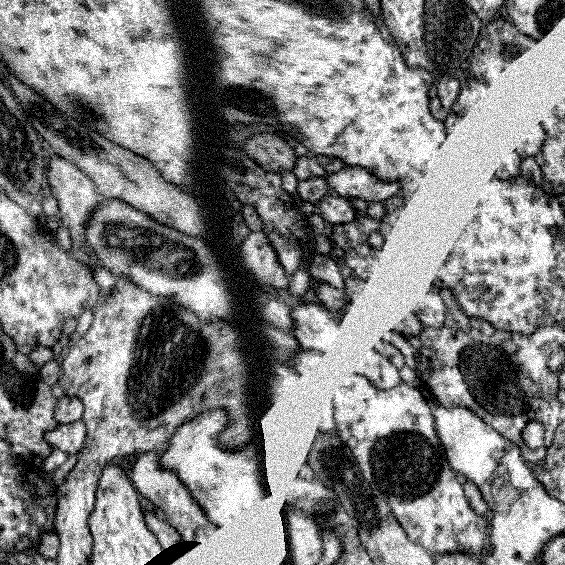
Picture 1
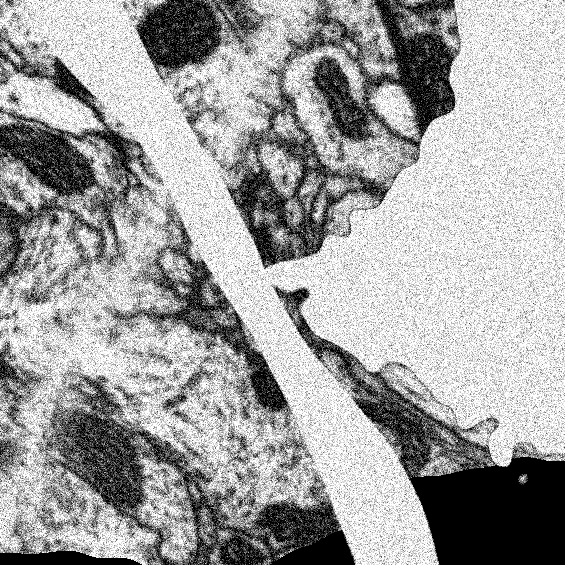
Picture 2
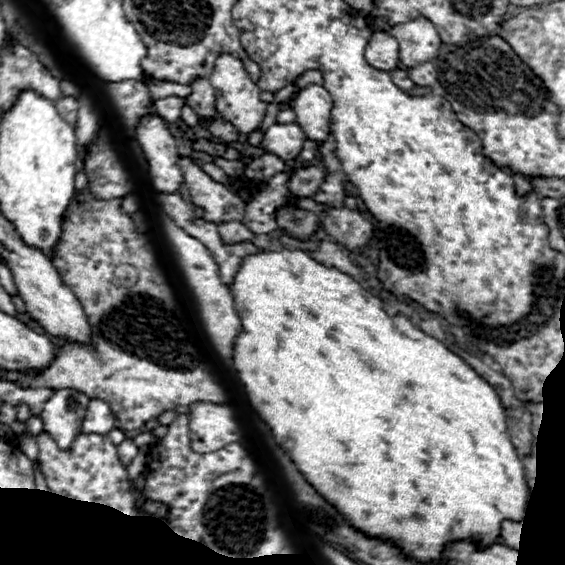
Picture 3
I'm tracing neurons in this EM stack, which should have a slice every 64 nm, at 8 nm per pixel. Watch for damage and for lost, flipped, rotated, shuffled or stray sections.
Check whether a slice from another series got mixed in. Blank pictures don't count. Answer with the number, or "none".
none

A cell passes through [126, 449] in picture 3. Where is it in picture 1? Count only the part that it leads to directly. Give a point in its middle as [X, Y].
[50, 372]

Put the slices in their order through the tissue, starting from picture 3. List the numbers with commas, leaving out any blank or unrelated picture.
3, 2, 1

